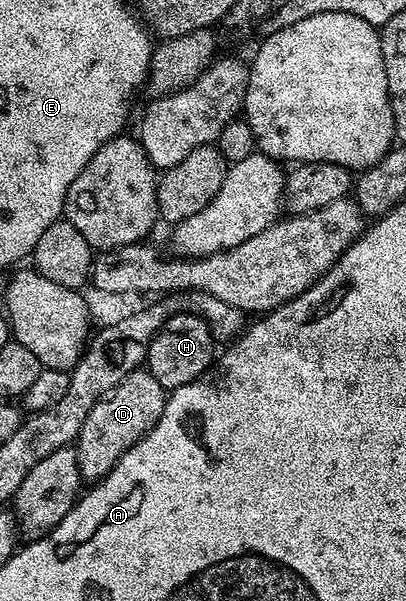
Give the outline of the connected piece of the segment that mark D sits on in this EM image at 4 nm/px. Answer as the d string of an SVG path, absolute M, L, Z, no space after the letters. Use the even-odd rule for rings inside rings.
M138 369L123 377L87 412L87 421L77 434L75 446L82 480L100 481L132 447L159 421L167 393L147 369Z

